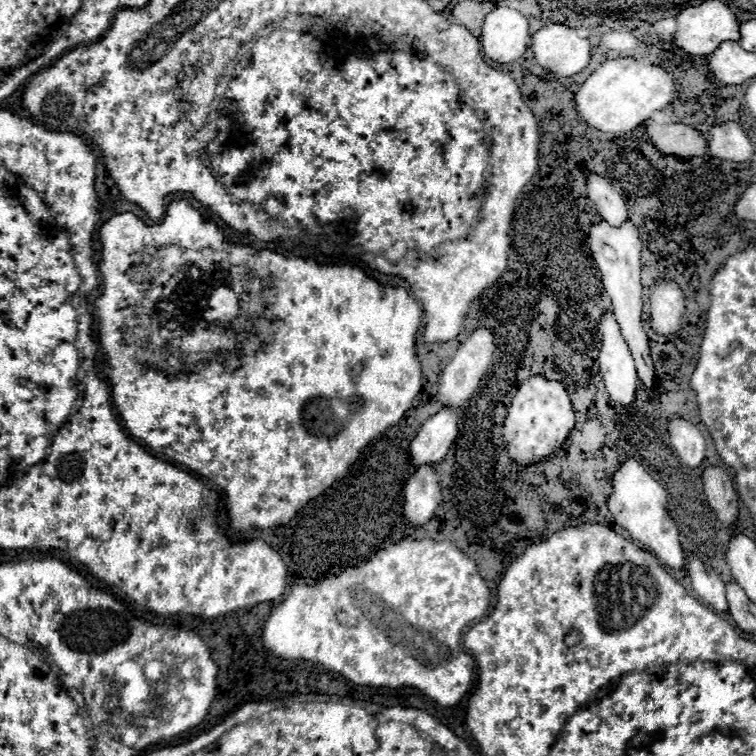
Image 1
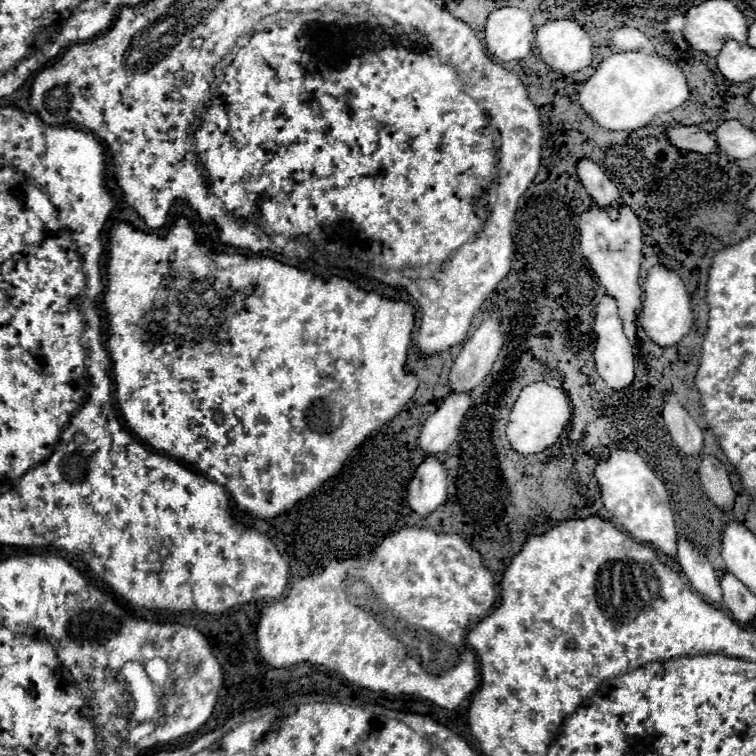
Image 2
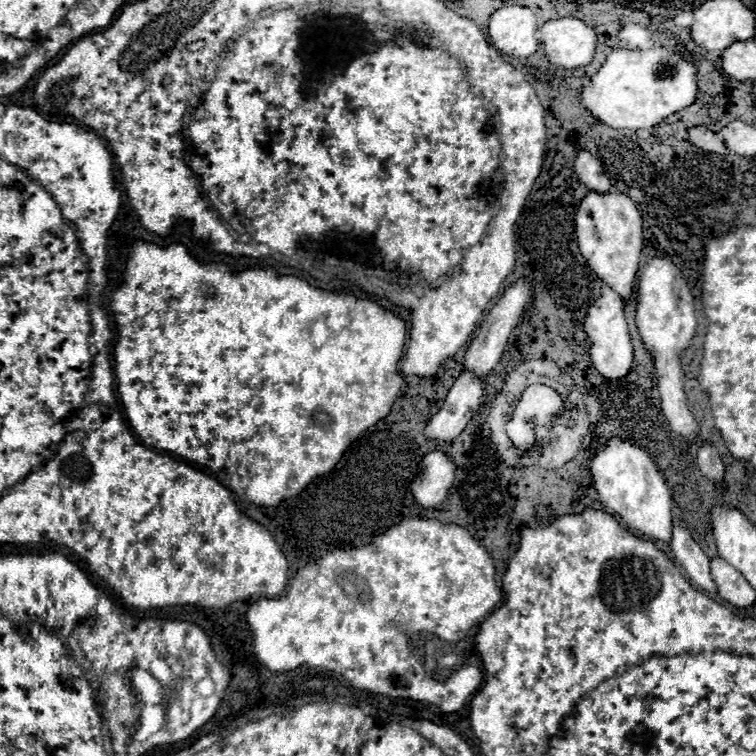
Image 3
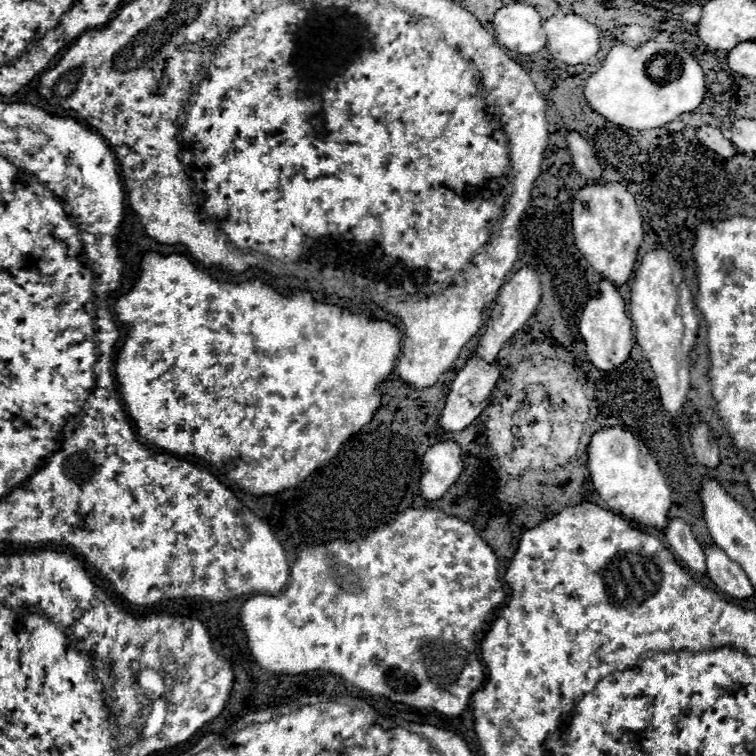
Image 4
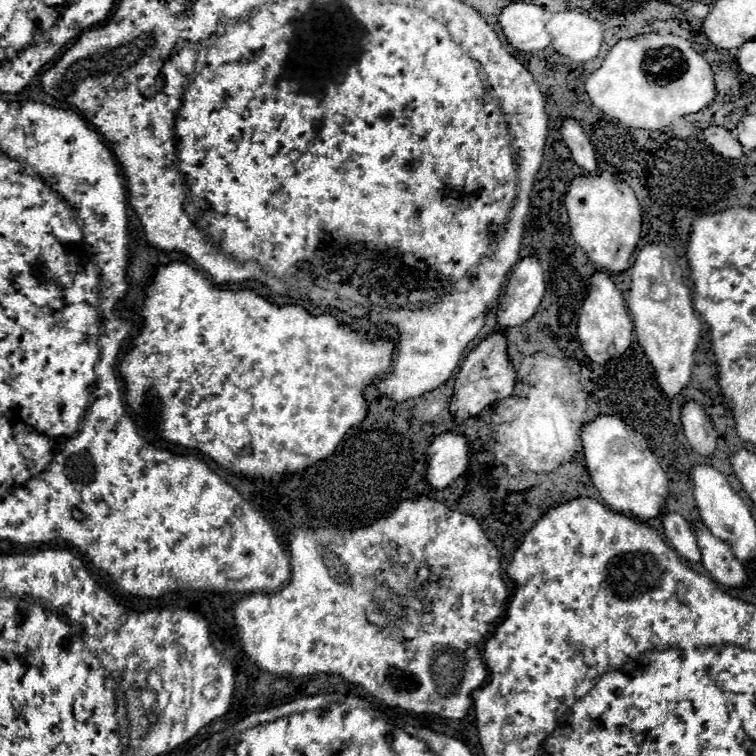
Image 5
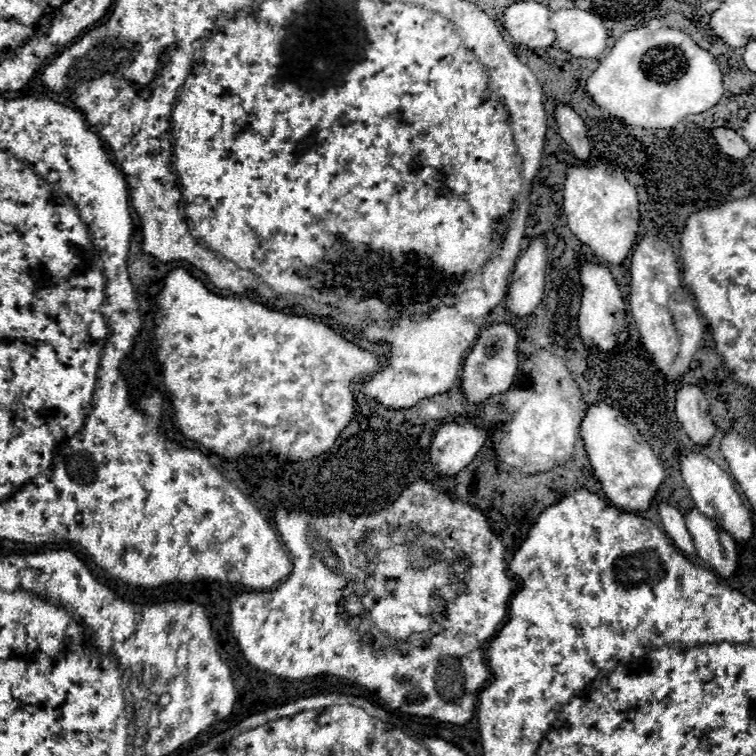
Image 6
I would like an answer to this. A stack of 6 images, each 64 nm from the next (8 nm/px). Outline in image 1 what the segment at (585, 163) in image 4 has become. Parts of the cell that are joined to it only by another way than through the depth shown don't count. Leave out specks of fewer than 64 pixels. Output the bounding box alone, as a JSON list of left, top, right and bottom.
[588,174,628,226]

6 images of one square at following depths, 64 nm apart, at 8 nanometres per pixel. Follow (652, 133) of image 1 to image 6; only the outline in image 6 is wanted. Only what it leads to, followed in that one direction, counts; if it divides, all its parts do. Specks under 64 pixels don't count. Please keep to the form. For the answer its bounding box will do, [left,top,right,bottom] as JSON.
[710,128,750,158]

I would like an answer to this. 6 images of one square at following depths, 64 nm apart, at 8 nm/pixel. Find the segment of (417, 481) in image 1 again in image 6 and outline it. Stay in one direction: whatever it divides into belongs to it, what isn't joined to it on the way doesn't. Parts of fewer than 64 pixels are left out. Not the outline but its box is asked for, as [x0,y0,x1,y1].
[430,424,486,478]

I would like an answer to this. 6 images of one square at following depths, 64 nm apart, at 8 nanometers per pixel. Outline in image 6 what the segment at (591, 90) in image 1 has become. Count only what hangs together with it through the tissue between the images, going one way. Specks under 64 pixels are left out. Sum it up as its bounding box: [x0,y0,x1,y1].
[586,28,724,128]

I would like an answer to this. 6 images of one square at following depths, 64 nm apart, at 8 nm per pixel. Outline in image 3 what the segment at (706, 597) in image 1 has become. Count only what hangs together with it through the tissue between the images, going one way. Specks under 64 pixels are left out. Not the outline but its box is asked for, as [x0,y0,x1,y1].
[672,526,718,596]

